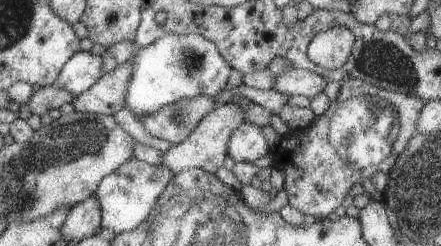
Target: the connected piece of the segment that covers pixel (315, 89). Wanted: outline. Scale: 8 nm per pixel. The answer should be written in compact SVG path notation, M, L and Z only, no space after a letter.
M308 69L284 70L274 78L274 90L284 96L302 94L312 100L318 94L324 92L328 81L320 74L313 73Z

